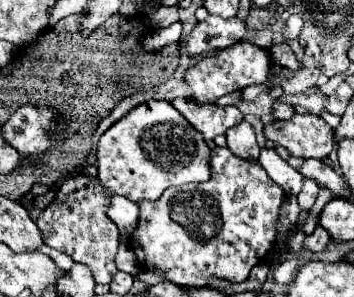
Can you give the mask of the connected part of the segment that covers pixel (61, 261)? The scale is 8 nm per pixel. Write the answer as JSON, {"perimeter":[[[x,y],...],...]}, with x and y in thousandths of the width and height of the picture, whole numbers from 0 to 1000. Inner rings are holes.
{"perimeter":[[[121,825],[110,845],[116,845],[116,852],[127,852],[133,865],[144,865],[144,872],[150,872],[150,886],[155,886],[167,906],[178,906],[178,912],[195,912],[195,906],[201,906],[201,892],[206,892],[201,865],[189,865],[184,852],[172,852],[172,845],[161,845],[161,838],[144,838],[144,832]]]}

